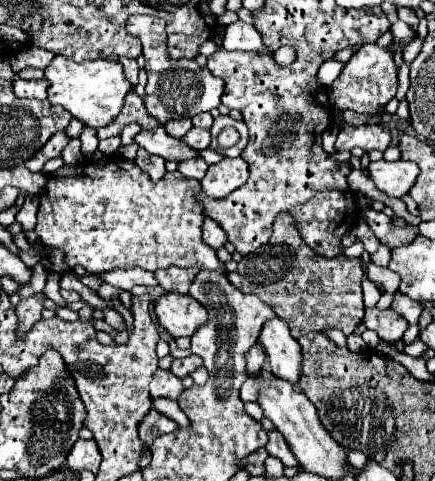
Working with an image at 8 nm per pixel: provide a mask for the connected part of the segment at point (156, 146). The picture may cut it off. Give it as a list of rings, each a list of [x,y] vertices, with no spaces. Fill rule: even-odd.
[[[158,126],[154,130],[142,130],[134,136],[134,142],[140,148],[146,148],[150,154],[158,154],[166,160],[176,160],[182,162],[186,158],[194,158],[200,156],[200,152],[196,152],[194,148],[188,148],[188,144],[184,144],[182,140],[176,140],[172,136],[168,136],[168,132]]]

